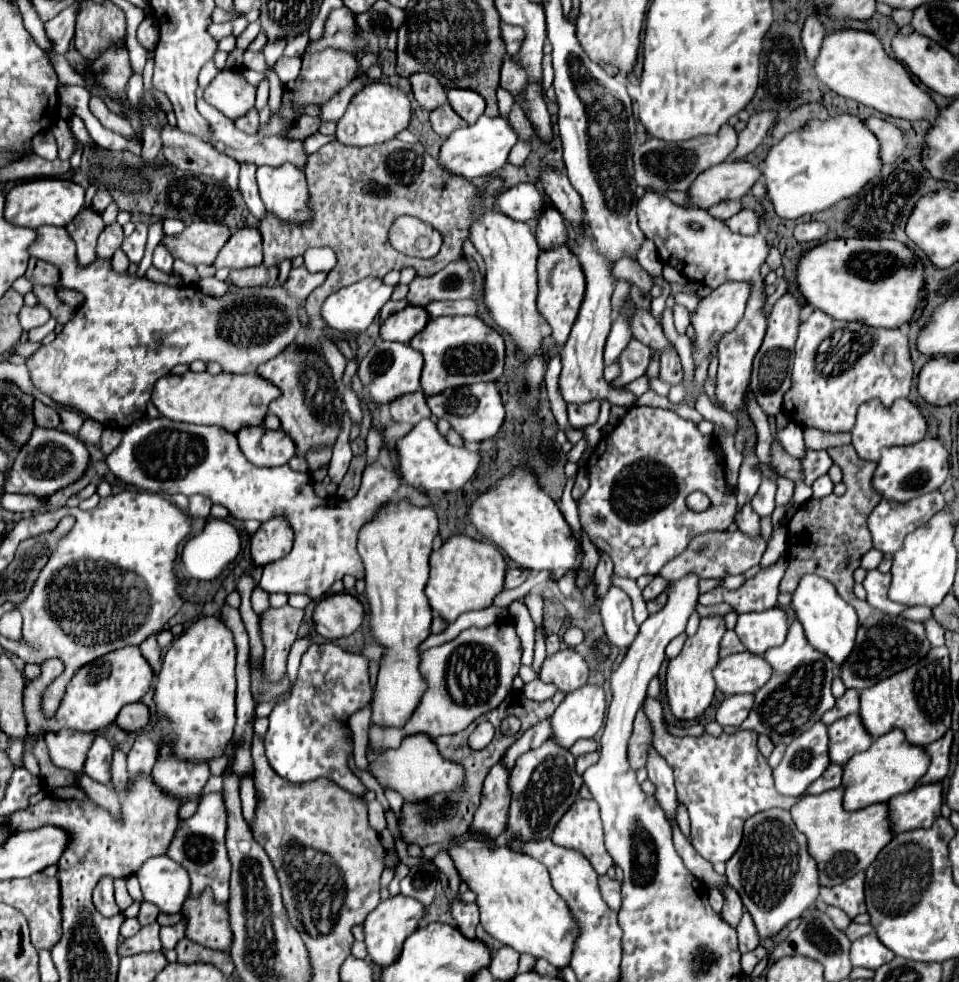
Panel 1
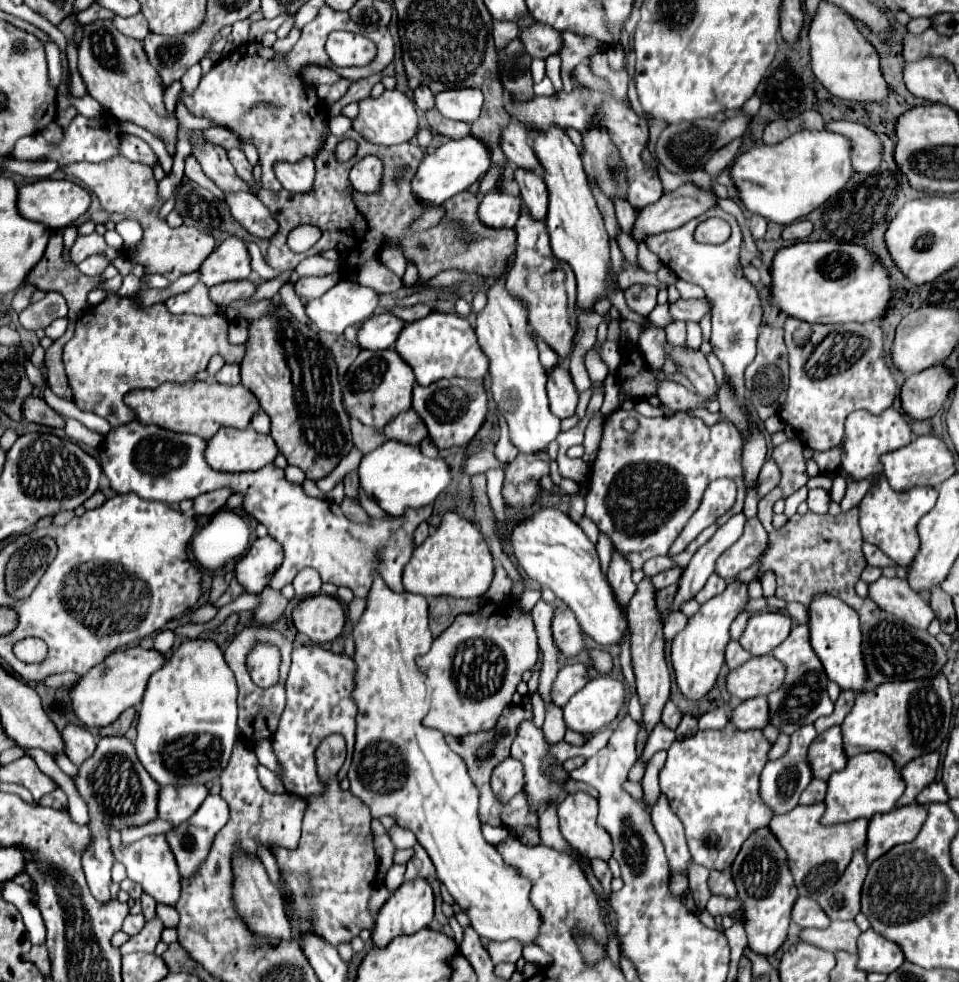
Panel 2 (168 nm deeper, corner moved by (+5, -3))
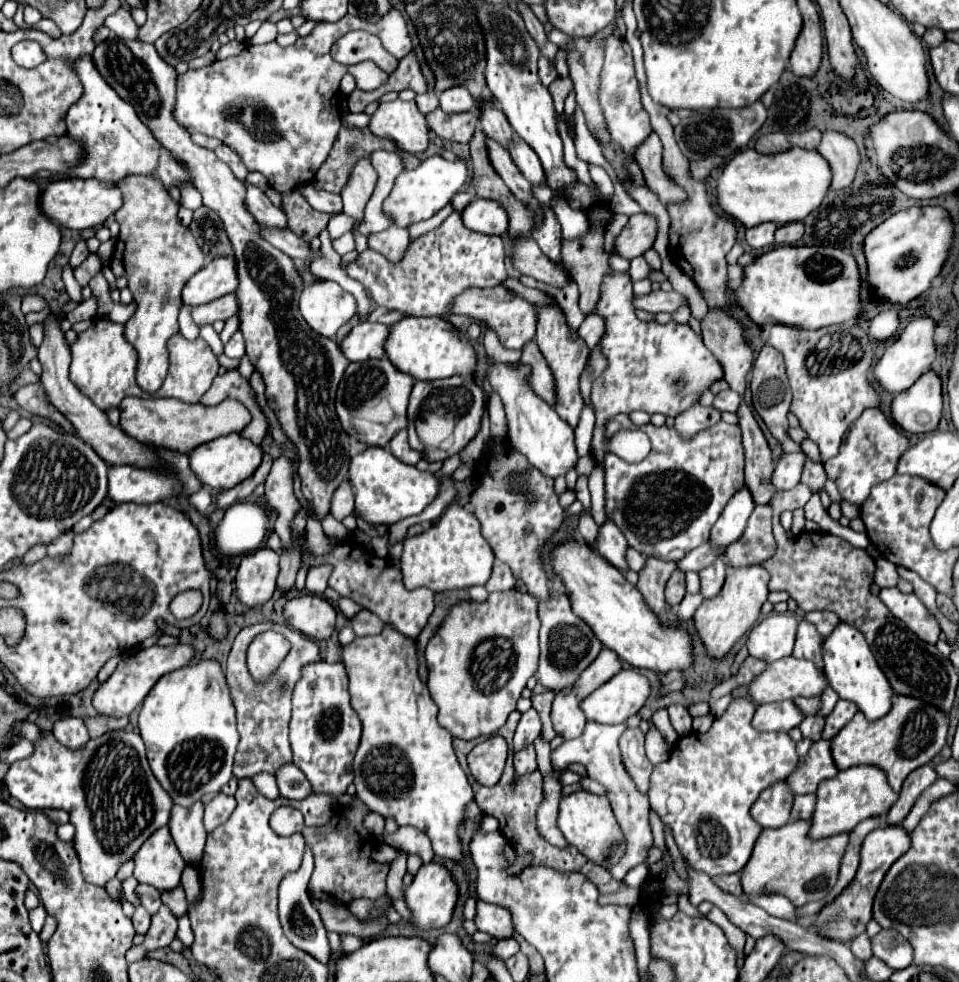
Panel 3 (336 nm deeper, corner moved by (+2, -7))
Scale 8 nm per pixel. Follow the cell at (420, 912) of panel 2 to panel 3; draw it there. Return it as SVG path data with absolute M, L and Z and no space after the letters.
M438 863L422 865L416 873L412 885L406 889L406 903L412 909L412 925L418 929L442 929L450 923L454 907L458 901L458 885L450 871Z

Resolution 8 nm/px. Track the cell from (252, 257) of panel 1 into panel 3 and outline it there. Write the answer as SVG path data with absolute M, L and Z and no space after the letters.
M216 257L188 279L182 289L182 301L190 307L210 303L236 291L236 259Z

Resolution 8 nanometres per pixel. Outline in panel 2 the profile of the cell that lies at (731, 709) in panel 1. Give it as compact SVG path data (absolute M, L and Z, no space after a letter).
M753 697L753 699L745 699L741 701L733 711L729 721L737 727L737 729L763 729L765 723L765 715L769 713L767 705L765 705L765 697Z

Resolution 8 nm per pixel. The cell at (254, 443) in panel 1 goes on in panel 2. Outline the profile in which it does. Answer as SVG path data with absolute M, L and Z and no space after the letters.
M223 427L209 439L205 459L215 471L257 471L277 457L277 445L271 435L261 435L251 427L239 431Z

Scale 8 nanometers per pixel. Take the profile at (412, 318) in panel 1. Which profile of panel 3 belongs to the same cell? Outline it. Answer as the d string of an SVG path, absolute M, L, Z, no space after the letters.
M362 321L340 341L340 351L348 361L380 359L384 357L386 335L388 327L384 327L382 323Z

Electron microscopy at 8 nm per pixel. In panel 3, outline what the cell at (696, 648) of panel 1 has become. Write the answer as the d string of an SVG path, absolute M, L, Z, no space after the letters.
M746 565L746 567L728 567L726 569L726 583L724 583L722 591L712 599L704 599L694 615L698 637L706 645L710 655L724 657L732 649L732 645L746 631L752 629L752 625L760 617L760 609L762 609L764 601L768 599L768 593L770 593L768 581L770 581L770 575L762 565Z

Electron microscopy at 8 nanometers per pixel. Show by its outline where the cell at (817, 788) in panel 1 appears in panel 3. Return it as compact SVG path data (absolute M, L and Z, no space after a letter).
M800 795L794 799L792 805L792 819L810 819L812 811L816 805L816 797L814 795Z

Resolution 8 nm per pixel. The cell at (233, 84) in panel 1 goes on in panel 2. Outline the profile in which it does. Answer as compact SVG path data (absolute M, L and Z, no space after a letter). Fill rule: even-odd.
M327 5L321 7L319 15L307 23L301 31L301 39L295 43L293 51L287 55L283 61L279 55L273 53L271 47L263 47L261 43L247 43L239 49L233 49L225 59L213 65L213 69L201 79L199 87L191 97L185 99L185 105L199 117L209 117L217 125L235 129L237 133L245 135L255 143L259 151L259 161L261 161L261 185L263 189L269 191L281 191L281 183L275 179L271 171L271 163L277 159L285 161L297 161L301 155L315 157L317 151L321 149L323 143L323 133L325 133L325 121L327 121L327 111L323 117L323 105L317 99L315 87L307 85L301 79L301 67L307 63L317 63L335 69L343 77L369 77L373 73L381 73L391 61L395 53L393 39L387 29L375 31L373 43L377 45L377 55L371 63L363 67L335 67L331 59L325 53L325 41L327 35L335 29L343 31L355 31L355 23L351 21L349 13L333 11ZM249 73L269 73L267 79L255 79L255 75ZM207 93L207 99L203 95ZM257 101L271 101L277 107L275 109L259 109L255 107Z

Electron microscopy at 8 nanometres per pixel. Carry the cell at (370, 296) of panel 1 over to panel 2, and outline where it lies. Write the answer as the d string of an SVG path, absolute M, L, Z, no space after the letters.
M339 281L335 287L331 287L325 295L311 299L305 305L305 311L309 315L309 319L313 321L313 325L319 331L327 331L327 333L335 333L335 335L343 335L343 331L351 325L361 325L365 319L369 319L375 311L375 307L379 305L379 295L375 289L371 287L363 287L359 283L351 283L351 281Z

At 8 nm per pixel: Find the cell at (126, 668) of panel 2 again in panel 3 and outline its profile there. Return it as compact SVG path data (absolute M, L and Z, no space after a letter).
M176 643L176 645L170 645L170 647L150 647L150 649L142 649L138 651L136 655L132 657L126 657L118 663L116 671L110 675L110 679L106 683L102 683L98 687L98 691L94 693L94 707L100 715L108 715L108 717L126 717L130 715L142 701L144 697L148 695L148 691L154 687L154 683L170 673L170 671L176 671L184 665L188 665L196 655L196 649L192 645L184 645L184 643Z

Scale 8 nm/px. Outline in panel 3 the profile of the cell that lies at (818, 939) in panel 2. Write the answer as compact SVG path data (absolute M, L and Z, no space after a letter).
M862 933L862 935L858 935L856 939L854 939L854 943L850 945L850 949L852 949L852 953L858 957L858 959L862 959L862 961L866 961L868 957L872 957L872 947L870 947L870 937L866 935L866 933Z

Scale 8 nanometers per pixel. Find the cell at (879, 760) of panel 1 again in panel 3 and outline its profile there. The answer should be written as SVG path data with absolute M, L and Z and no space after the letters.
M850 767L848 771L838 771L836 777L824 779L816 789L816 809L812 815L812 827L808 831L810 839L824 839L840 833L852 831L856 823L872 815L884 815L898 795L884 783L884 775L876 767Z

